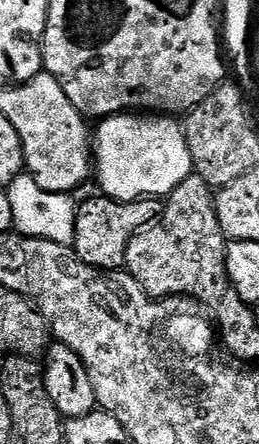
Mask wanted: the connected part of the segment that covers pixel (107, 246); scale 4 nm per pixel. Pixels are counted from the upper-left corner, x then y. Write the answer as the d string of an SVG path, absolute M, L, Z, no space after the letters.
M105 197L97 198L77 204L78 216L72 247L77 251L78 257L88 265L99 267L102 271L116 271L126 266L126 250L130 238L161 219L164 203L158 197L133 199L131 203L121 203L118 199Z

